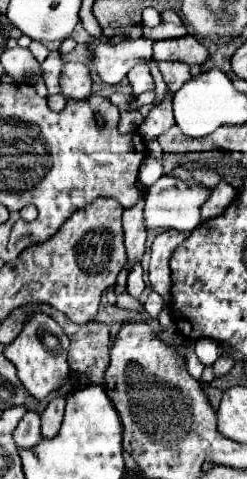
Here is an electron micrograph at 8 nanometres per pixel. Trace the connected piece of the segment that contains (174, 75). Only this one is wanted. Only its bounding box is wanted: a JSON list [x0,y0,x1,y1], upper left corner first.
[158,62,192,92]

